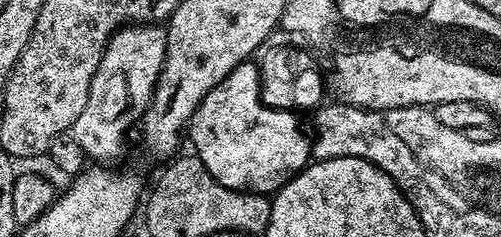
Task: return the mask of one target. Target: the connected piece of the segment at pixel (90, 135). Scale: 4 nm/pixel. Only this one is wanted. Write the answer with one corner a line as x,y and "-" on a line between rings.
127,24
110,37
88,88
88,104
84,104
84,112
76,116
72,127
87,159
110,164
113,158
121,156
126,146
126,133
141,123
142,115
154,99
154,89
165,59
165,25

